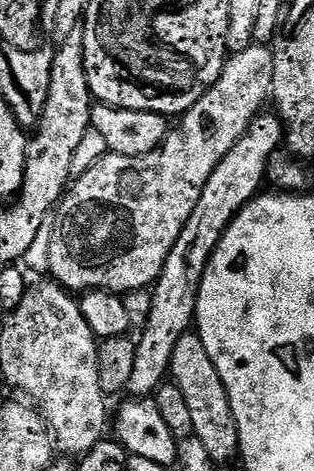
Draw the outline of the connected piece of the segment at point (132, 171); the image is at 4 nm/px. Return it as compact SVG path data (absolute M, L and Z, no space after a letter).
M252 45L243 51L234 52L223 64L218 81L188 111L183 112L176 127L174 124L168 130L167 140L162 147L141 157L108 153L80 179L74 180L53 215L55 228L47 243L50 278L72 293L128 293L150 288L159 278L177 237L181 237L185 221L193 217L193 209L197 209L197 201L201 201L205 181L213 177L213 169L221 165L225 153L237 145L252 121L264 110L263 102L272 98L274 60L272 48L267 45Z

